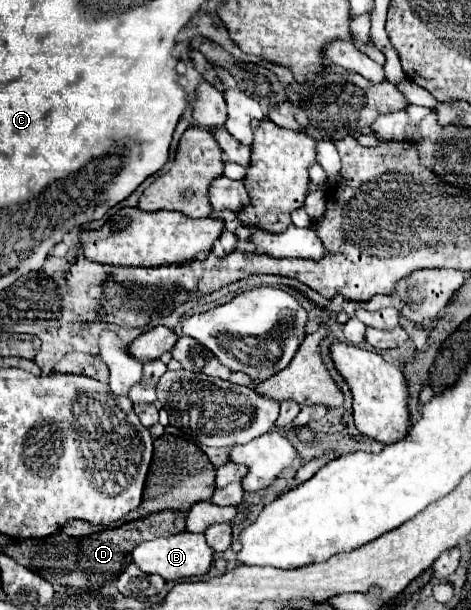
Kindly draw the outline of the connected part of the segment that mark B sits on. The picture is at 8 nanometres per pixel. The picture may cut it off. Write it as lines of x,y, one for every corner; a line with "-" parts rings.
182,532
166,538
154,538
150,542
142,542
132,550
132,558
136,566
146,574
158,574
166,582
178,580
178,578
190,578
190,576
202,576
210,570
214,560
214,550
204,540
204,534
194,532

